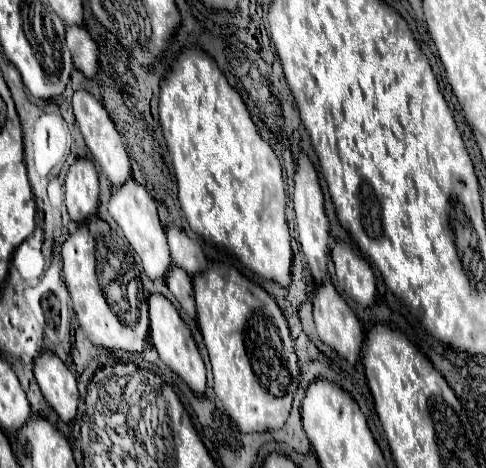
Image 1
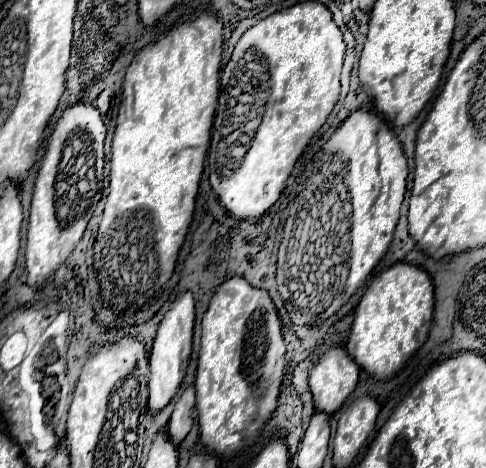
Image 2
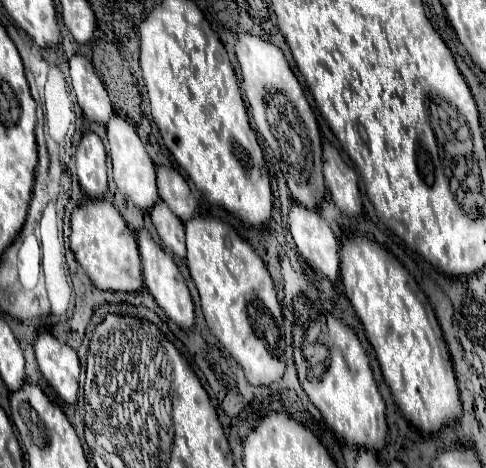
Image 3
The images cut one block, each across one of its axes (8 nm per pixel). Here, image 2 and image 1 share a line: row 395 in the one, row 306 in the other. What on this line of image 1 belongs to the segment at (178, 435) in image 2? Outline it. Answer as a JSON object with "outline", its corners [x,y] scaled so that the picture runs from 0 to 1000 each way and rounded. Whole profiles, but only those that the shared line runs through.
{"outline":[[[350,568],[350,581],[342,585],[342,607],[350,615],[350,624],[362,632],[362,641],[370,645],[370,654],[383,662],[387,675],[403,675],[403,658],[399,658],[399,624],[395,624],[395,594],[374,581],[374,573]]]}

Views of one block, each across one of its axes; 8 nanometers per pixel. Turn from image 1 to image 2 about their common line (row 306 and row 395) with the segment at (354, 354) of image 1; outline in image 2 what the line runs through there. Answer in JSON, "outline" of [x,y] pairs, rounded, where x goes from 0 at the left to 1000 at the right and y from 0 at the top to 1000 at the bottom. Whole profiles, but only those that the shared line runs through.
{"outline":[[[679,744],[638,791],[650,876],[671,885],[700,876],[737,821],[737,795],[737,778],[704,744]]]}

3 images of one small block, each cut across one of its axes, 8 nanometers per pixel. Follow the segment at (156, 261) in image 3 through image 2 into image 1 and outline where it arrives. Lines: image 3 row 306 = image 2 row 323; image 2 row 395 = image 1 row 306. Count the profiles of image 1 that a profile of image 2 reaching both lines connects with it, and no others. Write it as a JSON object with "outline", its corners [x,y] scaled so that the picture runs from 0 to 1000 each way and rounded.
{"outline":[[[309,628],[305,654],[309,654],[309,731],[313,731],[313,739],[325,748],[337,778],[350,782],[407,846],[416,846],[424,833],[424,782],[407,752],[407,739],[395,722],[387,692],[370,679],[366,662],[337,628]]]}

